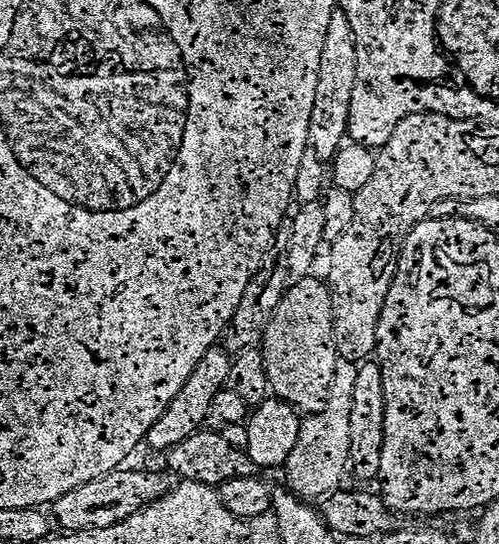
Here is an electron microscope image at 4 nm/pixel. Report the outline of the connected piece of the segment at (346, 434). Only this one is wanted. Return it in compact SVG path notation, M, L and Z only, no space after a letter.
M337 358L332 404L322 412L309 414L300 425L298 455L292 455L284 466L287 488L305 501L314 501L351 490L356 483L353 473L352 400L356 396L359 366Z

